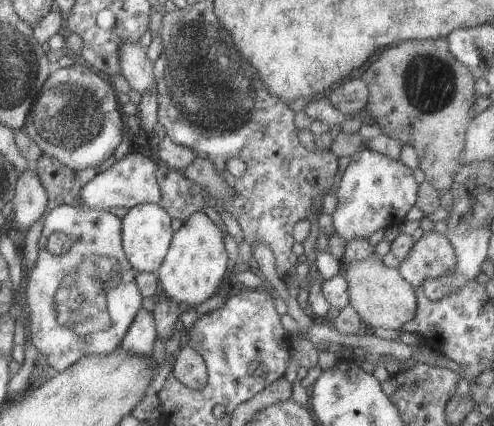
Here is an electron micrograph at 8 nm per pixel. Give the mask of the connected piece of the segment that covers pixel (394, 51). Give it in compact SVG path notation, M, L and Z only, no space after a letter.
M438 37L435 39L422 39L422 40L411 40L402 41L398 45L393 47L388 47L384 52L379 54L378 59L372 61L370 67L364 72L361 79L367 84L369 90L369 99L367 105L365 106L366 111L368 111L369 116L374 118L375 122L381 128L382 134L390 138L394 138L396 141L400 142L402 146L404 144L410 144L415 148L418 155L419 168L425 174L425 180L436 187L436 190L441 194L441 192L450 191L453 187L454 177L459 171L461 164L461 158L463 157L463 150L465 149L465 132L467 131L470 121L476 116L473 106L476 102L478 94L476 92L475 78L463 62L460 62L449 49L449 42L447 37Z

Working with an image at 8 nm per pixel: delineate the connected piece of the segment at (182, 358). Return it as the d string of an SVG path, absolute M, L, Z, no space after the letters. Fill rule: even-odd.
M184 346L179 350L174 362L175 377L188 388L202 390L209 379L205 360L192 347Z

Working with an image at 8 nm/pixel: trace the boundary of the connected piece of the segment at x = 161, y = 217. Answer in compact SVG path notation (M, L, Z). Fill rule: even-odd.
M143 203L129 208L128 213L121 219L122 232L124 238L125 253L128 255L129 261L132 263L135 270L139 272L156 272L164 257L167 255L174 232L172 231L171 220L173 218L156 203Z

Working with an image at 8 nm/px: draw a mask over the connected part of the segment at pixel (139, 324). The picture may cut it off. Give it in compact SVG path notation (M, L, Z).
M142 308L134 322L129 326L121 346L139 355L152 356L152 348L157 339L157 330L153 313Z

